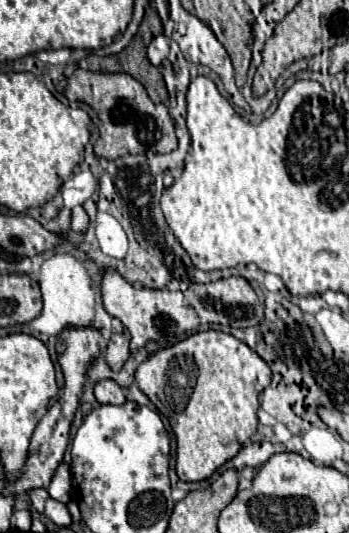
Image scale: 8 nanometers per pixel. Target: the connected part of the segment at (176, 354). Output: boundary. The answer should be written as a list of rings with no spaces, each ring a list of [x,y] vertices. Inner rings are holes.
[[[207,330],[157,350],[137,368],[135,382],[161,414],[169,414],[177,432],[177,476],[197,482],[231,460],[243,448],[243,440],[255,432],[259,394],[269,386],[271,370],[245,342],[225,332]]]

